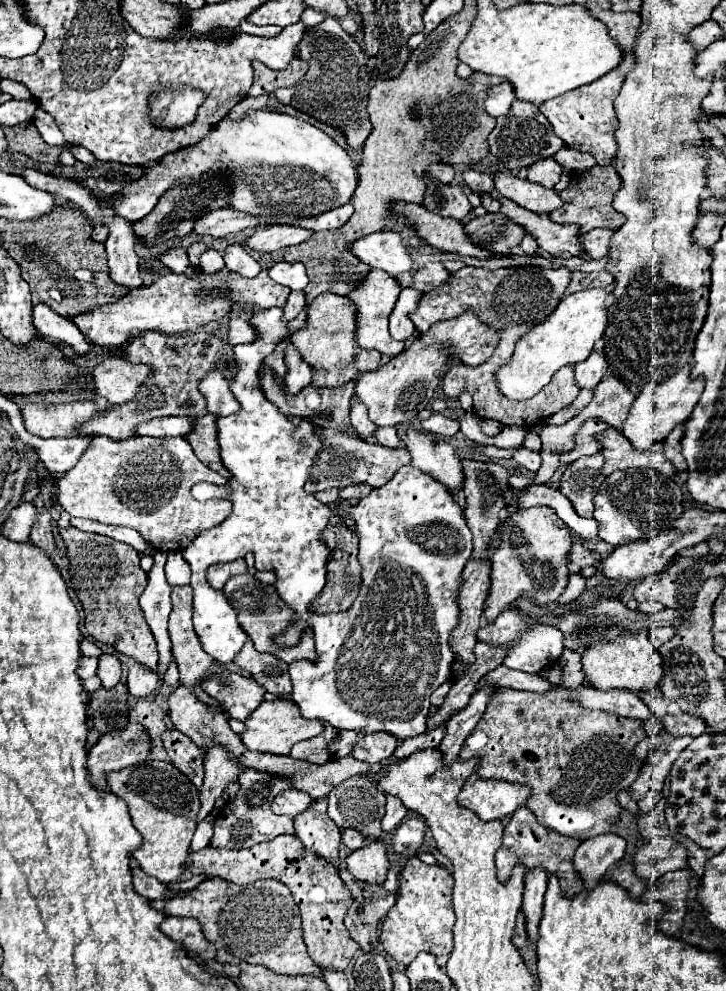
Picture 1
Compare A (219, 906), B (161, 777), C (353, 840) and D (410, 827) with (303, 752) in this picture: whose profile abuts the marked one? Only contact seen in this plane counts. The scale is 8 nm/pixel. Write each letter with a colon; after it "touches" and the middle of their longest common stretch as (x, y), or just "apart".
A: apart
B: apart
C: apart
D: apart

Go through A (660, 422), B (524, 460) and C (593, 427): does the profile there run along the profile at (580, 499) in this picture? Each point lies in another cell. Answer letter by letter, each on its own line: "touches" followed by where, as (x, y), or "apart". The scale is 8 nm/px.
A: apart
B: apart
C: touches (584, 455)

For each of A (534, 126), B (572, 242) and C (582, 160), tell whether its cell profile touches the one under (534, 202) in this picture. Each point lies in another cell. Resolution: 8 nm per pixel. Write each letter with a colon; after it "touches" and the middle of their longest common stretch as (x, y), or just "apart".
A: touches (508, 170)
B: touches (518, 204)
C: apart

